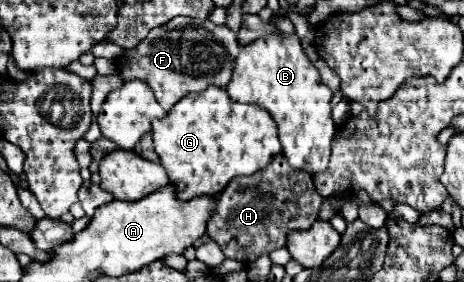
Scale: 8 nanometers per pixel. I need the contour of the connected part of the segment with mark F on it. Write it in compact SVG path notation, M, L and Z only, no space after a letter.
M176 16L172 22L152 28L144 42L140 42L136 48L124 50L116 60L116 66L122 80L146 82L152 88L158 104L164 110L170 110L188 92L200 92L210 84L226 86L232 76L236 56L238 42L230 28L218 26L210 20Z

